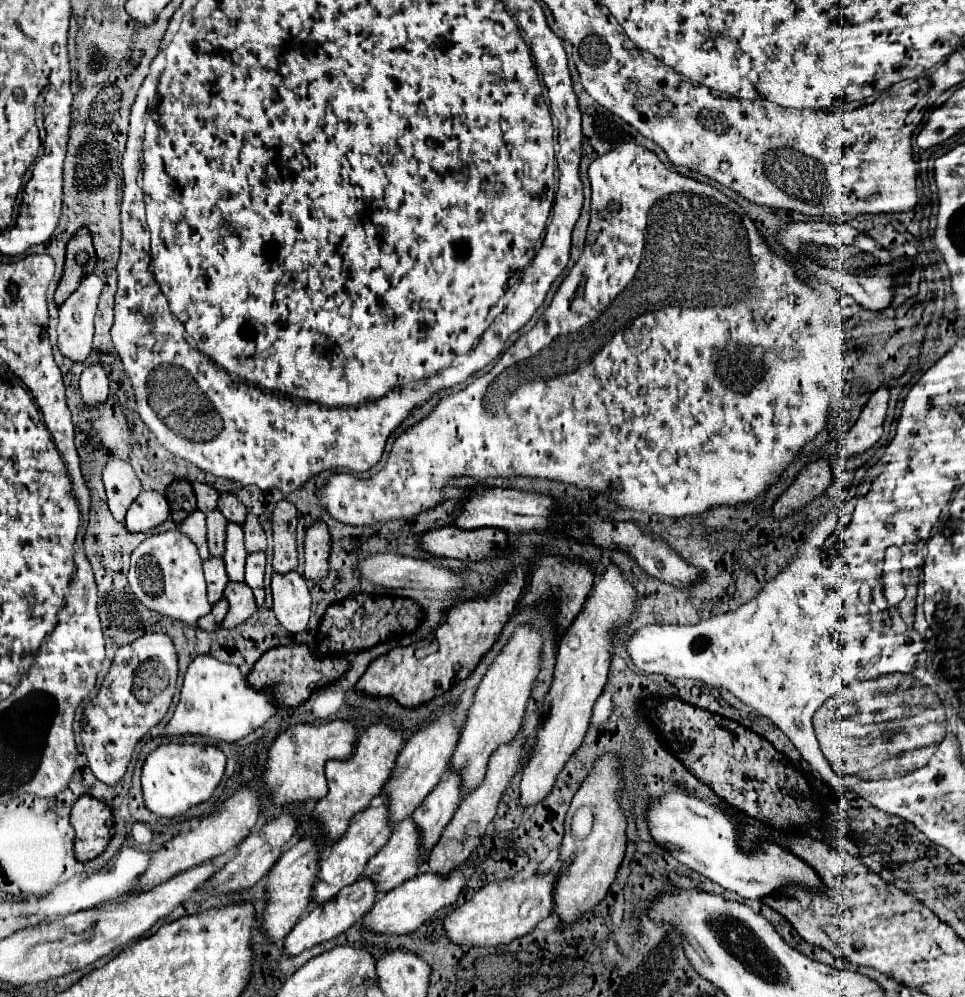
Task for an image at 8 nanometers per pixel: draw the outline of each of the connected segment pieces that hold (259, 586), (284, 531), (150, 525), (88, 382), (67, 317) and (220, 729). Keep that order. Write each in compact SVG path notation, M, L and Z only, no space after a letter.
M262 551L250 553L246 557L246 583L254 591L258 607L264 603L264 583L262 583L264 581L264 563L266 563L266 557Z
M278 501L272 513L274 555L272 567L276 573L288 573L298 565L296 551L296 507L288 501Z
M142 491L138 499L132 503L126 515L126 527L132 533L144 533L150 529L156 529L168 519L168 503L164 495L154 491Z
M100 363L88 365L80 375L80 393L88 405L104 403L108 397L108 375Z
M96 271L86 275L78 289L60 305L60 317L58 317L58 349L64 357L72 361L86 361L86 357L92 351L92 337L94 337L94 315L98 297L102 291L102 279Z
M200 655L196 657L186 675L180 693L180 701L172 719L166 725L168 735L200 735L226 743L234 743L254 729L258 729L266 719L276 713L272 695L268 691L256 691L242 679L242 673L236 665L220 663L214 657Z

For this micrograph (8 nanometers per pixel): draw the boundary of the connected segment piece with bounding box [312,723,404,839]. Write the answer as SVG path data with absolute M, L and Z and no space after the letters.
M374 723L358 737L352 759L326 763L328 795L316 803L312 817L316 817L326 827L326 835L330 839L342 837L350 821L354 819L354 815L364 811L368 803L382 791L382 787L386 785L394 769L394 763L402 745L404 745L404 735L400 731L392 729L386 723Z

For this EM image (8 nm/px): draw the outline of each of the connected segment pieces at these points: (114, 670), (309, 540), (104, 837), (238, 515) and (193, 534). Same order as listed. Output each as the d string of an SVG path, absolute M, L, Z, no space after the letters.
M146 633L116 651L98 695L84 709L80 733L84 755L98 781L116 785L124 777L136 743L166 715L176 689L176 675L176 649L164 633Z
M314 521L306 529L304 541L304 577L322 579L328 571L328 551L330 551L330 533L324 521Z
M82 795L72 807L70 823L76 831L74 855L78 861L90 861L98 857L114 835L110 807L86 795Z
M222 493L220 499L218 499L218 509L220 509L220 513L222 513L228 521L238 523L238 525L244 523L246 507L238 501L238 497L236 497L234 493Z
M196 509L192 511L180 525L180 531L184 535L188 535L196 547L198 547L198 553L200 553L200 559L208 559L210 553L208 553L208 545L206 545L206 515Z

